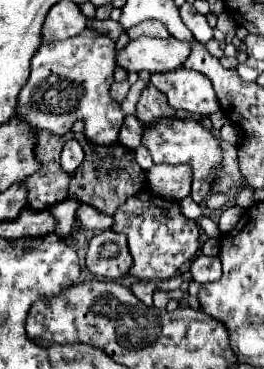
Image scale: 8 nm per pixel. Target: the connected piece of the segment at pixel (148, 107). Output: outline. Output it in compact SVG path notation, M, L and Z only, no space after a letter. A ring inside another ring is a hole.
M147 84L139 98L139 122L143 126L149 126L159 118L193 118L197 122L201 120L201 116L193 116L189 112L177 112L177 110L169 108L165 94L159 92L153 84Z

